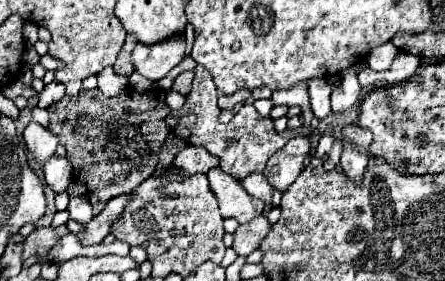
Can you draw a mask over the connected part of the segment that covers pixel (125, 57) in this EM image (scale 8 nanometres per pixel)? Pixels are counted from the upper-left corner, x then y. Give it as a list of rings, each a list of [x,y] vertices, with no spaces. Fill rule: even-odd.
[[[128,34],[128,36],[126,36],[126,44],[124,44],[124,48],[120,50],[118,60],[116,60],[116,64],[114,64],[116,74],[126,74],[126,76],[130,76],[130,74],[134,72],[134,66],[132,66],[132,50],[134,50],[136,44],[138,44],[136,36],[134,36],[134,34]]]

